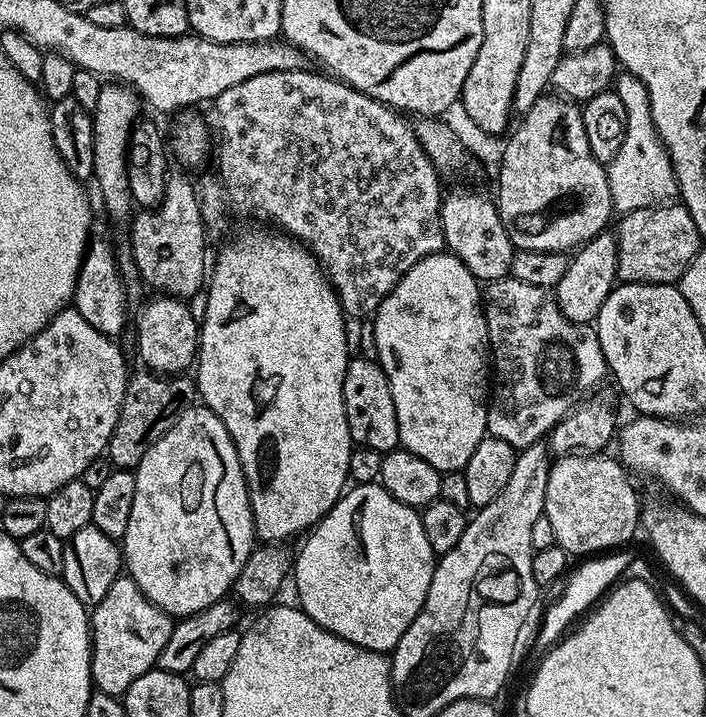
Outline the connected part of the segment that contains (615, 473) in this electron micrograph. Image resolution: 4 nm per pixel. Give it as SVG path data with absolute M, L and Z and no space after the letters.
M564 454L560 460L548 469L546 482L546 502L544 516L550 518L550 526L554 529L554 538L560 547L577 558L589 554L604 554L609 550L619 549L642 524L642 503L636 497L636 488L632 485L633 477L619 459L608 457L608 454Z

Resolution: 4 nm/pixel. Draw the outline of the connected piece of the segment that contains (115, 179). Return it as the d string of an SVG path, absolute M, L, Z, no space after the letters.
M119 82L104 84L102 94L98 94L98 106L91 109L94 130L94 185L100 191L104 212L116 224L127 225L134 215L132 194L128 185L128 143L132 137L132 127L141 119L142 101L133 88Z

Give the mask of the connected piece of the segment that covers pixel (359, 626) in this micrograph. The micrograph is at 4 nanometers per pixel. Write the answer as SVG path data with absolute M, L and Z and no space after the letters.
M378 482L374 484L356 484L345 491L344 495L336 501L334 507L316 523L316 527L311 529L303 537L303 540L304 545L301 546L300 552L298 548L294 556L294 584L296 580L296 596L300 599L297 600L298 607L307 616L314 618L314 622L318 622L318 626L330 630L338 638L346 638L346 642L354 642L366 650L374 650L385 654L391 653L392 649L398 646L402 634L406 634L410 622L414 622L414 618L418 618L418 614L426 602L426 594L430 590L430 578L434 578L434 570L436 569L438 557L436 551L430 546L429 540L426 539L426 530L422 530L420 512L414 508L407 508L402 502L395 500Z

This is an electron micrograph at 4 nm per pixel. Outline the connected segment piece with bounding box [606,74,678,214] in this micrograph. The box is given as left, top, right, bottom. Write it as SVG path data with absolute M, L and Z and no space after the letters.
M620 74L614 81L614 91L618 98L622 98L622 106L626 106L626 138L622 138L622 150L618 150L606 166L613 209L623 214L671 201L678 192L676 175L672 169L672 159L656 133L646 86L637 76Z

